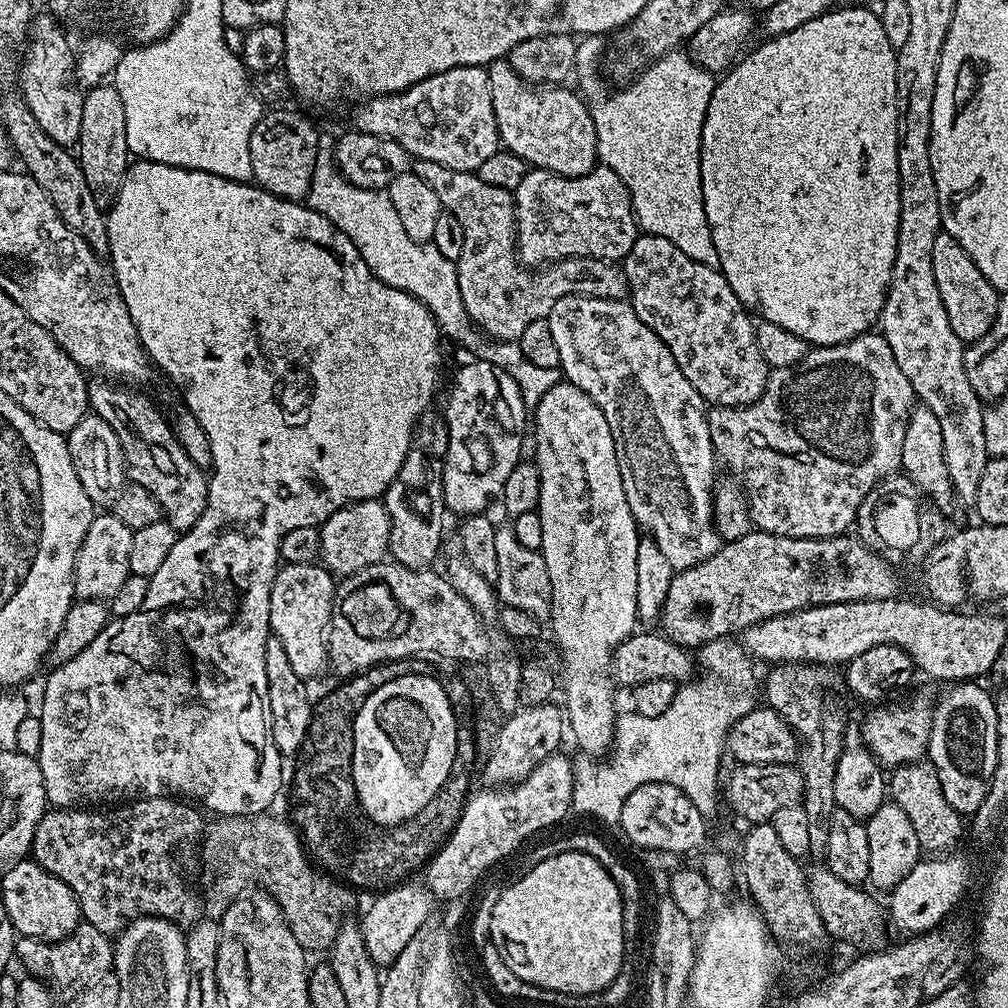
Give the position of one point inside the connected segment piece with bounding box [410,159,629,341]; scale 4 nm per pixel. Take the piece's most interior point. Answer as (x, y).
(502, 296)

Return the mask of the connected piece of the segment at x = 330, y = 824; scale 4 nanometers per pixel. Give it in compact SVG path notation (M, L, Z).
M431 800L425 808L418 810L418 814L413 818L416 824L411 820L405 822L408 828L401 824L375 824L359 807L348 808L348 804L304 804L300 812L290 812L290 820L300 834L300 843L303 844L305 853L325 873L356 890L387 890L405 883L411 877L408 875L412 871L423 869L425 866L420 860L427 865L424 852L420 852L420 844L412 844L412 836L420 836L420 824L428 820L428 828L432 828L432 832L436 832L436 836L440 836L440 841L444 844L449 838L444 832L452 835L464 812L464 806L435 804Z

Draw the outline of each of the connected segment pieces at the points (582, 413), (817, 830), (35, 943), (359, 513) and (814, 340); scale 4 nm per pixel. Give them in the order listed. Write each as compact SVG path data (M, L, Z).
M561 382L550 386L546 394L534 405L536 412L536 456L534 463L538 470L538 478L541 479L541 493L538 494L537 509L540 513L542 522L542 546L538 549L546 562L546 570L550 574L550 590L552 591L552 610L550 621L552 620L552 636L556 639L556 644L560 647L560 654L564 660L564 676L562 672L562 696L568 703L566 707L566 720L570 725L570 732L576 735L576 740L580 743L581 753L589 757L597 757L602 749L604 751L609 745L611 736L616 730L616 718L618 707L612 701L612 688L614 681L606 669L610 657L619 644L623 644L629 636L633 635L638 628L638 617L636 615L636 599L638 598L638 542L642 532L636 523L634 514L630 510L630 502L626 502L626 490L622 490L622 470L618 470L618 454L614 446L614 434L610 434L610 422L606 422L606 414L598 410L594 398L578 386L567 382Z
M801 662L798 664L778 664L767 669L768 677L762 680L762 696L766 699L767 707L775 710L779 716L787 721L788 725L796 731L797 737L802 741L798 748L798 767L804 776L804 799L802 801L806 810L806 818L810 825L810 853L813 857L827 857L828 839L830 838L830 822L832 813L836 811L836 799L834 798L834 774L836 763L840 755L846 751L844 744L844 716L840 708L828 697L828 691L838 684L836 676L827 664L810 664Z
M81 923L65 940L39 940L36 936L20 936L14 944L14 956L25 968L29 977L43 980L54 993L55 999L67 1002L78 994L78 990L86 990L94 978L102 978L102 974L113 971L113 941L109 933L98 930L94 926Z
M379 499L357 500L355 504L330 514L319 525L320 555L319 563L332 573L333 577L353 576L366 566L381 563L389 555L390 518Z
M840 8L837 12L829 10L806 22L806 26L798 26L798 30L783 32L765 41L765 44L758 45L748 57L745 55L715 81L712 97L705 107L700 143L704 223L710 226L712 248L718 250L719 269L726 282L730 282L730 290L738 294L745 308L757 308L760 320L783 326L793 334L798 334L798 338L810 346L844 344L855 336L863 336L879 321L894 270L900 217L897 49L890 46L890 38L881 32L879 15L868 8Z

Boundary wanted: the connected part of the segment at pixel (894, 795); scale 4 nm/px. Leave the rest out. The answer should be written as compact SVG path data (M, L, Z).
M925 758L913 764L899 764L891 769L886 780L886 792L891 803L902 806L906 818L914 825L914 834L918 834L921 849L928 854L944 854L960 840L961 813L946 802L946 794L942 794L942 782L938 782L938 770L934 770L932 761Z

